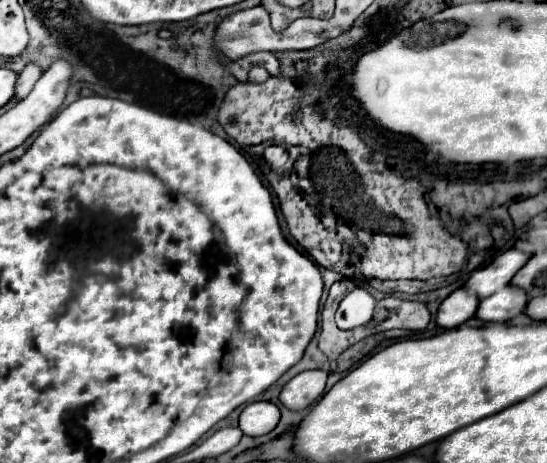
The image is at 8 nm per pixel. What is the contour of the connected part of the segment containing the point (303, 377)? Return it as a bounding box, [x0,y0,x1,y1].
[279,370,327,410]

